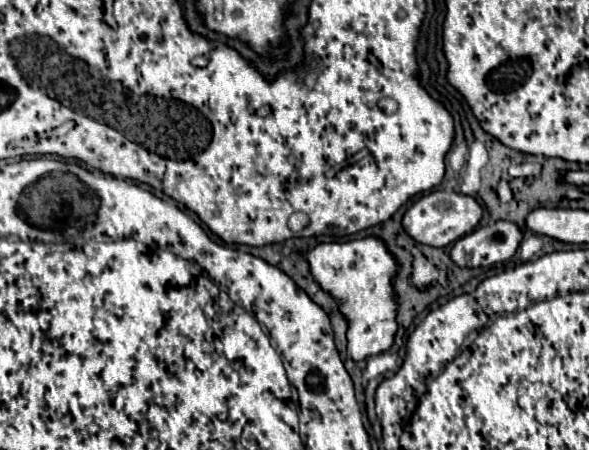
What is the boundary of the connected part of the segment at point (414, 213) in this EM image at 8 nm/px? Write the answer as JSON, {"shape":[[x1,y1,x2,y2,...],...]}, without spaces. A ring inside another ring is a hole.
{"shape":[[433,191,423,195,409,207,409,211,403,215,403,227,417,243,431,247,447,247,449,243,461,239,465,233,471,233,479,225,481,217,481,205,473,197,455,191]]}

